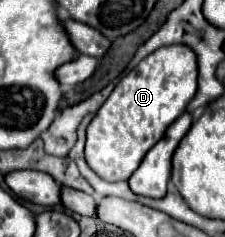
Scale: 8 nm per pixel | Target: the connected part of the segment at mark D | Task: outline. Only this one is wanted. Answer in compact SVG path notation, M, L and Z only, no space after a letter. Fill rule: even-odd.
M171 44L157 48L153 54L143 58L111 92L111 96L105 100L105 104L99 108L97 116L91 120L87 128L87 144L85 144L85 158L87 164L101 174L101 178L109 182L129 180L129 176L137 170L143 156L161 140L167 126L179 118L193 94L197 92L197 56L187 44Z

